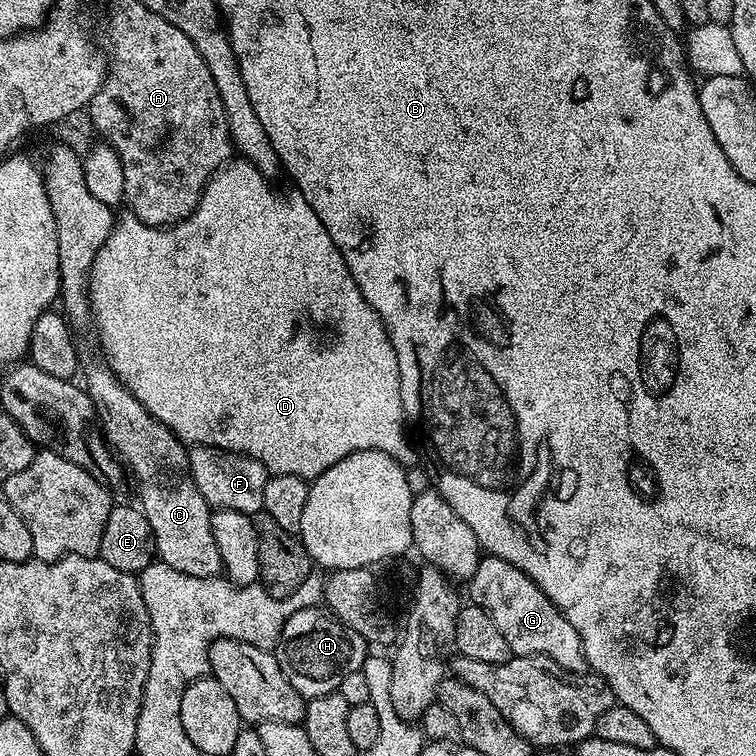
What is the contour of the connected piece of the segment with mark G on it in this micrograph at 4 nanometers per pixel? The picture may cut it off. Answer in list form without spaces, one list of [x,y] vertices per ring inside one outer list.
[[[481,555],[478,570],[470,581],[471,603],[490,614],[502,638],[510,645],[513,656],[549,656],[569,674],[580,674],[588,668],[578,630],[570,626],[564,615],[542,594],[542,590],[525,572],[497,556]]]

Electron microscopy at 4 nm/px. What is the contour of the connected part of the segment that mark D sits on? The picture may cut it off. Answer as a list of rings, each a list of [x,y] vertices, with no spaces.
[[[240,158],[221,168],[209,180],[208,185],[200,193],[200,205],[185,220],[179,220],[176,224],[166,228],[152,228],[148,224],[141,222],[137,216],[124,214],[121,220],[119,217],[113,223],[112,232],[98,250],[98,254],[92,263],[92,273],[88,275],[92,320],[94,324],[100,327],[100,348],[104,351],[105,356],[103,359],[106,361],[107,366],[111,368],[112,375],[119,378],[120,383],[126,386],[126,390],[130,390],[134,394],[134,398],[142,404],[144,409],[154,418],[158,418],[158,422],[162,422],[168,427],[178,439],[184,441],[185,445],[221,448],[227,452],[239,452],[242,456],[249,456],[258,462],[262,462],[262,466],[273,476],[294,474],[295,476],[301,476],[303,480],[311,482],[317,476],[322,475],[327,468],[334,466],[334,462],[346,458],[351,452],[361,452],[362,450],[378,450],[382,454],[390,454],[390,458],[394,458],[402,465],[411,466],[415,460],[418,460],[418,452],[410,439],[409,433],[406,431],[404,411],[402,410],[400,375],[398,374],[398,354],[394,354],[394,346],[390,346],[390,338],[386,334],[384,323],[378,318],[378,314],[370,306],[370,302],[366,302],[366,298],[362,298],[362,290],[358,290],[358,286],[354,282],[354,278],[350,274],[350,270],[346,266],[338,246],[334,246],[334,238],[330,238],[330,234],[326,230],[326,226],[322,226],[318,214],[314,214],[312,207],[306,201],[300,199],[299,195],[292,194],[289,200],[283,200],[268,184],[271,184],[269,177],[263,176],[249,160]]]

